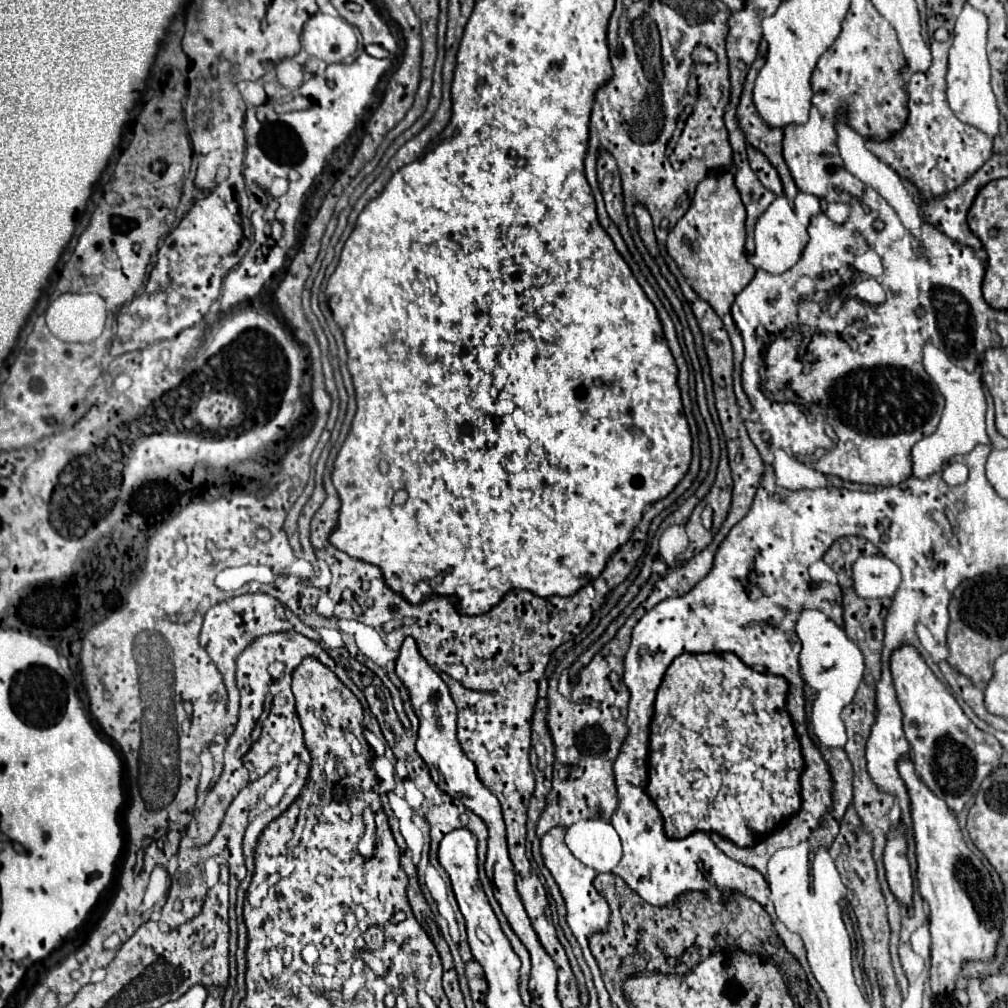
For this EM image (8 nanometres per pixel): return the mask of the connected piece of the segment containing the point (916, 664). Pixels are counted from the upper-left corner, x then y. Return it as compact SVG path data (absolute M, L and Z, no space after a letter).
M905 643L905 647L893 651L891 675L903 711L903 731L913 749L915 769L921 781L959 813L963 805L973 799L981 781L1001 765L1003 747L993 735L983 733L971 723L913 645Z

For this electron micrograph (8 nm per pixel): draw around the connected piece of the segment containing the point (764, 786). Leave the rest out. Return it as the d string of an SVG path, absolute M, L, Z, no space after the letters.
M683 653L669 665L655 699L655 713L651 719L651 733L649 733L649 757L647 757L649 775L645 785L645 793L653 799L663 817L667 837L681 839L695 831L705 831L705 833L717 833L735 843L737 847L751 847L763 841L777 825L783 823L783 819L799 811L801 805L799 775L803 771L803 755L793 723L789 723L789 713L785 709L785 695L787 695L787 681L783 677L757 673L743 661L739 661L733 653Z

